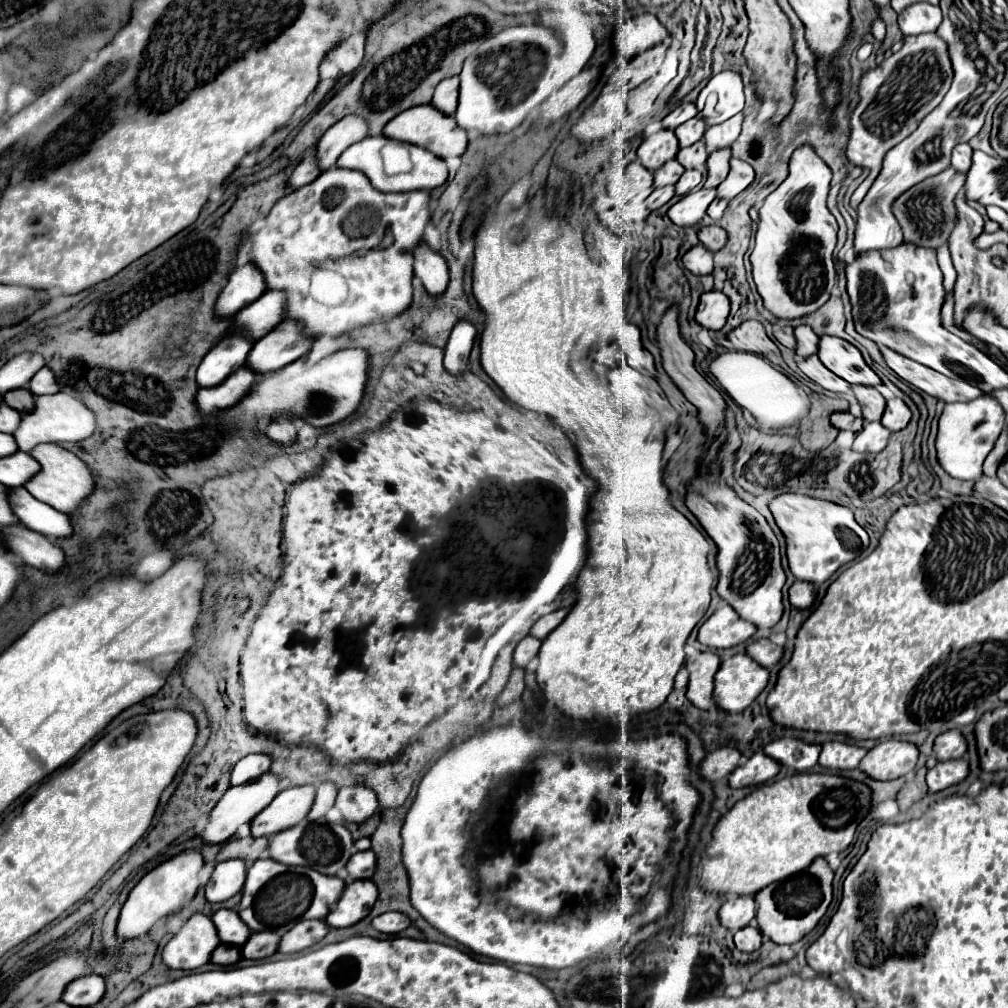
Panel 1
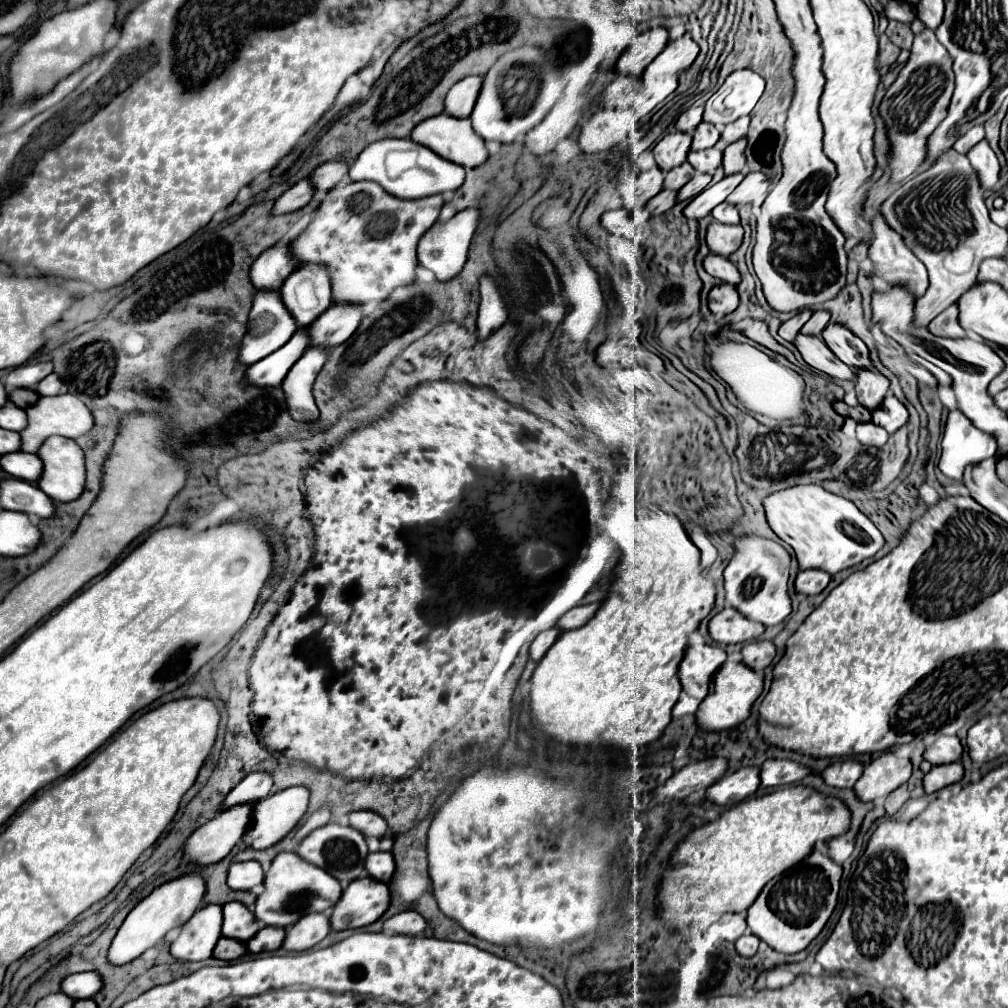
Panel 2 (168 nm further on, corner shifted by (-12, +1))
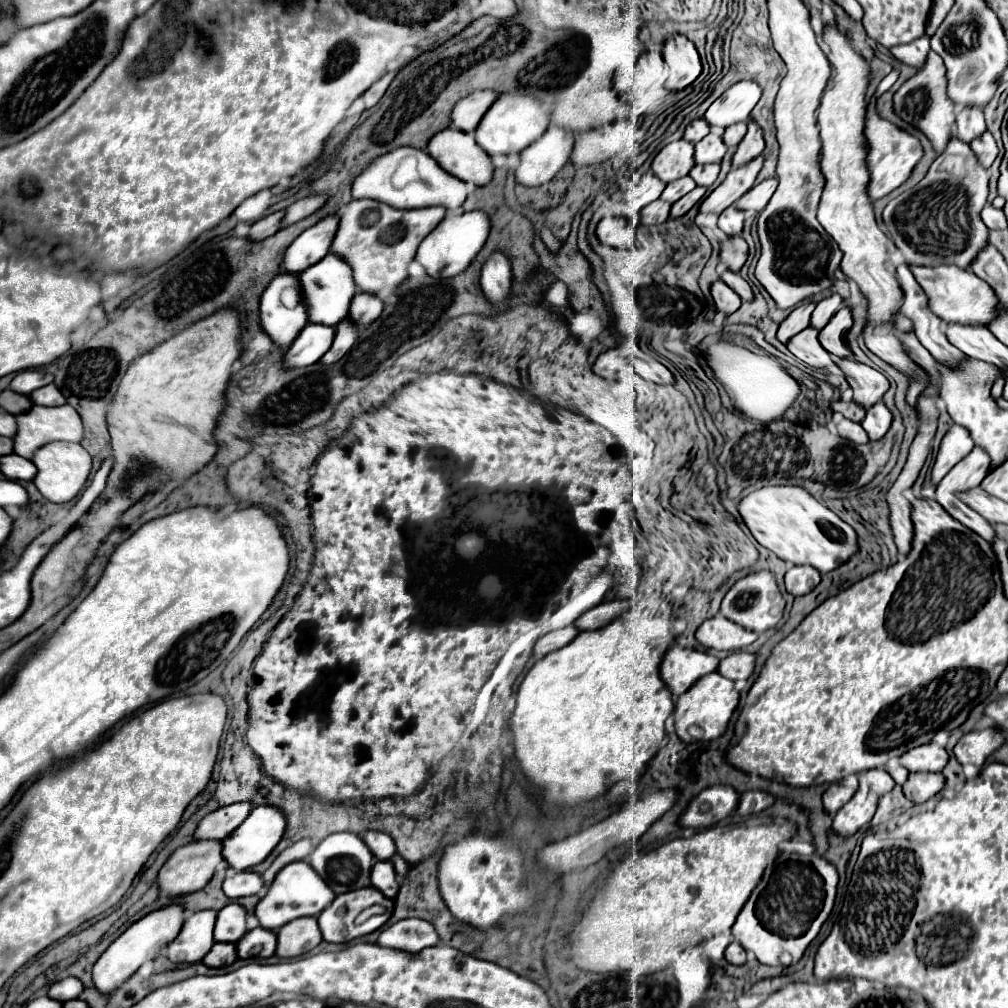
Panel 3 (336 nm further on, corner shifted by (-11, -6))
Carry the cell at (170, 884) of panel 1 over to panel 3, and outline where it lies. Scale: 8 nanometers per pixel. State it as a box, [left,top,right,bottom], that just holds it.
[93,904,185,994]

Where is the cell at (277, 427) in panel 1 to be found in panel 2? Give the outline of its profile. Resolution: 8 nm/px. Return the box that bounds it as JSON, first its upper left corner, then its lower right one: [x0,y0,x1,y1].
[282,347,330,423]

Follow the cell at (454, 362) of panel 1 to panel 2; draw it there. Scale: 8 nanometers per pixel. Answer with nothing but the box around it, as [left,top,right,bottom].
[476,275,508,339]

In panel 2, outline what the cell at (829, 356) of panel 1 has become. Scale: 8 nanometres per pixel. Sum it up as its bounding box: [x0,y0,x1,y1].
[822,323,872,369]

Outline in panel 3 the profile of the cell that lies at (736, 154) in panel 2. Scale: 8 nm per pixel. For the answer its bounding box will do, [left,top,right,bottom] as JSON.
[731,120,765,168]

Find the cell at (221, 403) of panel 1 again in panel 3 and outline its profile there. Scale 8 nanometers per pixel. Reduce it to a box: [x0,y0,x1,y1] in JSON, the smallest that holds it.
[283,324,335,370]

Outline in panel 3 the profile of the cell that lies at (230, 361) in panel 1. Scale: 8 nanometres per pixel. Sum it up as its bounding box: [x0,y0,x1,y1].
[259,274,307,350]

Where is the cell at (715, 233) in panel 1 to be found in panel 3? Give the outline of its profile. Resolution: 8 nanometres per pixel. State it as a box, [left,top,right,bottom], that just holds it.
[719,236,749,272]

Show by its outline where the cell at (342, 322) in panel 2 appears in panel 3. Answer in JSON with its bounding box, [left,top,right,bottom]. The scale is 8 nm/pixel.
[347,294,383,326]

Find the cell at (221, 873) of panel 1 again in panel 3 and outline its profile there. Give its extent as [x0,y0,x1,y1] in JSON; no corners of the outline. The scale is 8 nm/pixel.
[223,872,263,898]

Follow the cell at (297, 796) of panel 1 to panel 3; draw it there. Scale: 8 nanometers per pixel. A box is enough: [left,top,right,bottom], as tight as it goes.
[223,804,287,870]

